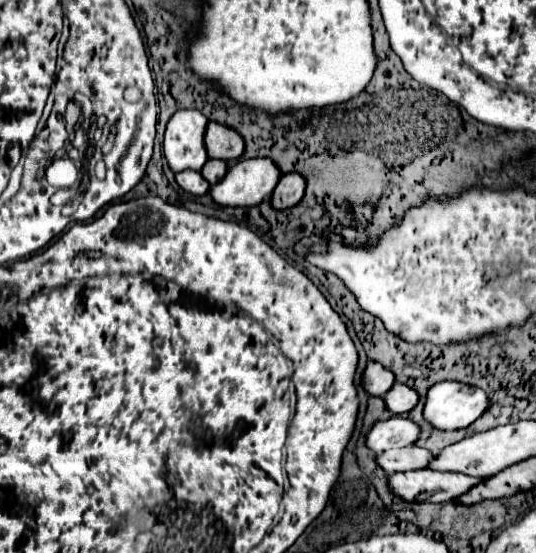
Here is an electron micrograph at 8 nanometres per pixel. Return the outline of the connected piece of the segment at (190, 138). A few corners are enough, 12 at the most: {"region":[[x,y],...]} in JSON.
{"region":[[195,109],[169,119],[163,147],[175,173],[201,171],[209,119]]}

